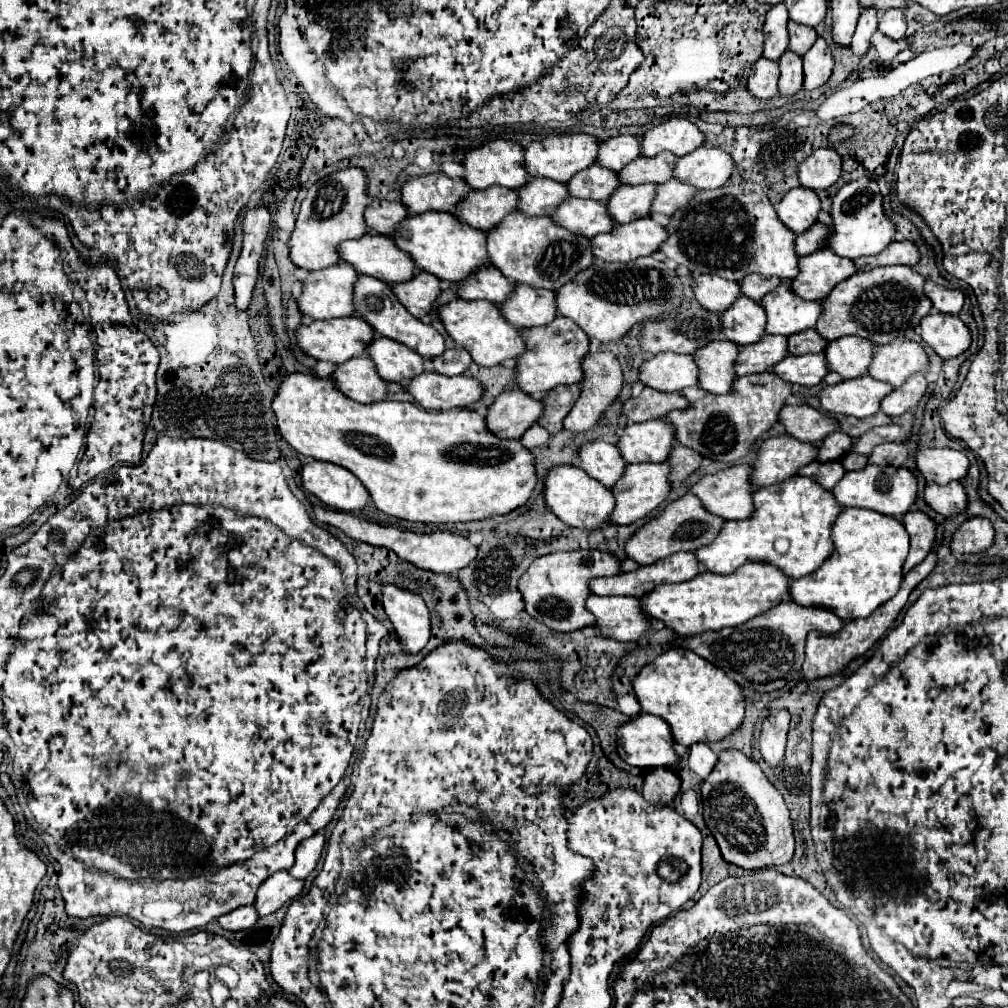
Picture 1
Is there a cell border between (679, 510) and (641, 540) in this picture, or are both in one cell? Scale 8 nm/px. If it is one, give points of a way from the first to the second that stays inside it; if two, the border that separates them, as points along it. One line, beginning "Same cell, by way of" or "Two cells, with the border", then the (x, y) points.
Same cell, by way of (660, 529)

